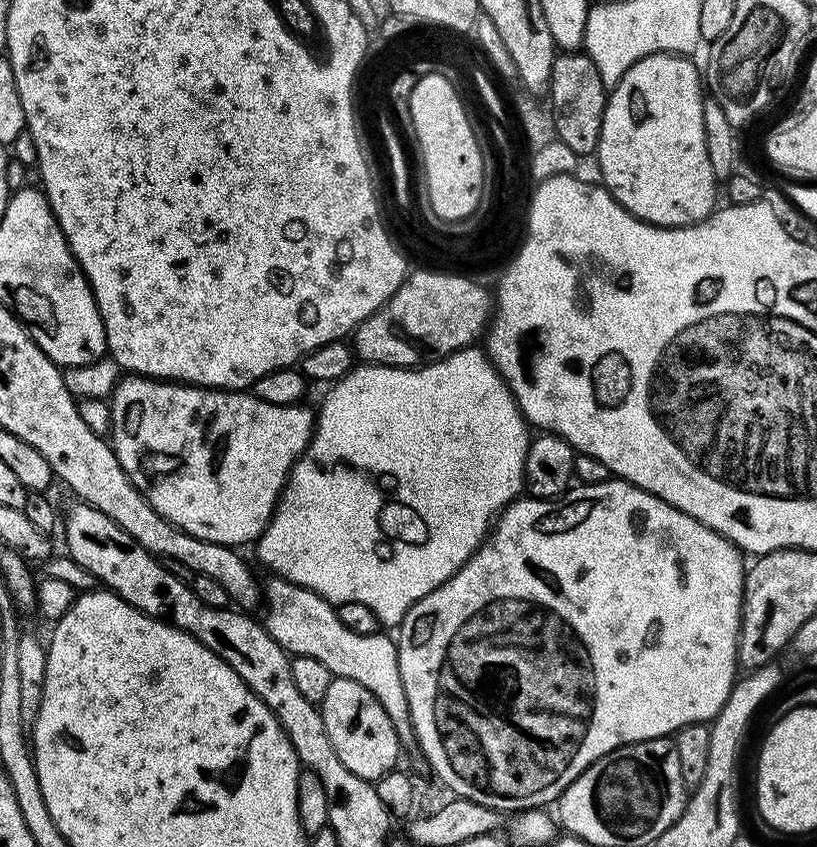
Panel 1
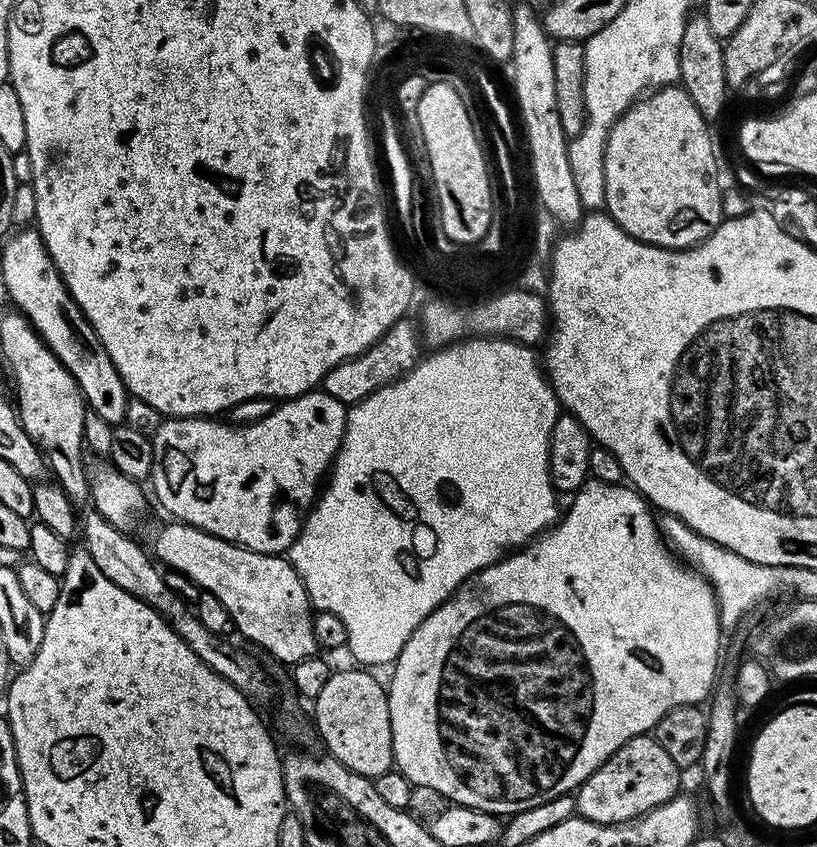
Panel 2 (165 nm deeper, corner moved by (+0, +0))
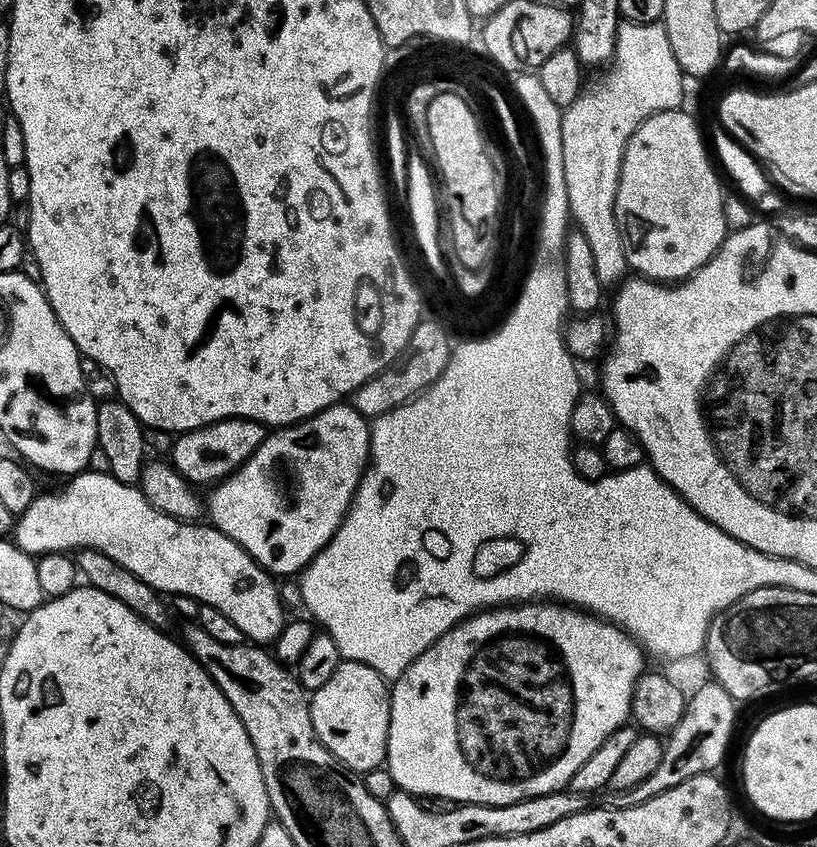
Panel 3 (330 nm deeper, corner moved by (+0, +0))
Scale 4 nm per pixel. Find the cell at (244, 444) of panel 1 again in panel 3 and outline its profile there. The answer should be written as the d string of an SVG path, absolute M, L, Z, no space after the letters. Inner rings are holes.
M348 402L330 406L308 420L275 429L237 472L211 485L212 493L206 496L206 516L211 527L238 542L273 577L295 577L328 545L344 521L368 466L369 431L369 421Z

